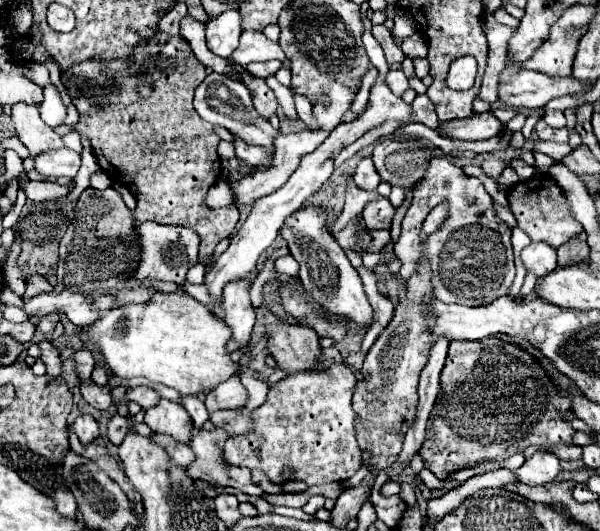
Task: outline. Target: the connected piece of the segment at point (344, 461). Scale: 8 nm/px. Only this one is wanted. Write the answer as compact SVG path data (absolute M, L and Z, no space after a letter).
M348 364L318 366L312 370L302 370L290 376L284 376L280 382L270 386L266 402L252 412L254 428L242 436L232 436L224 444L224 460L232 466L262 470L274 484L284 484L284 468L292 468L294 482L304 482L308 487L313 485L344 482L352 478L362 466L362 450L356 440L354 424L360 420L352 408L352 394L356 390L356 376Z

